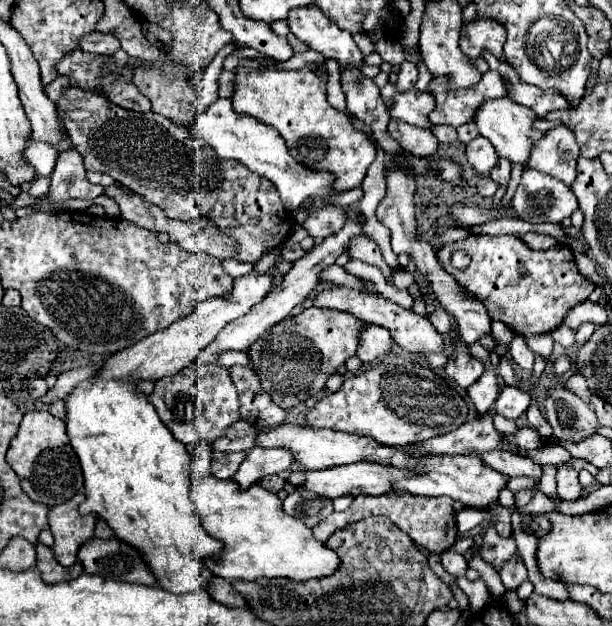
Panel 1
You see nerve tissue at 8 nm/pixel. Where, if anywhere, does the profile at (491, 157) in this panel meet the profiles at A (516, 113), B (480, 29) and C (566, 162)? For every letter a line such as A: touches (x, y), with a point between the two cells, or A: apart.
A: touches (492, 144)
B: apart
C: apart

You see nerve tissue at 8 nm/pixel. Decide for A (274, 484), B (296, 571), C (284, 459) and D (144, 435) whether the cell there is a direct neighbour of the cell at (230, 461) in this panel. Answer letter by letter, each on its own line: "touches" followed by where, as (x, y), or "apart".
A: apart
B: touches (210, 470)
C: touches (239, 465)
D: apart

